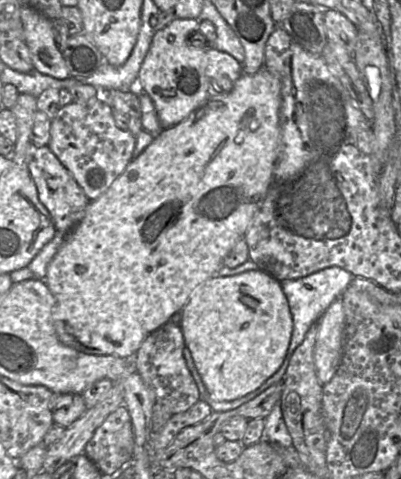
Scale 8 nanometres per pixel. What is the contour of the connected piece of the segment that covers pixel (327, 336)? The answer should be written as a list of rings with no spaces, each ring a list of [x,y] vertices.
[[[341,298],[334,300],[317,322],[314,364],[322,385],[335,375],[342,357],[345,313]]]

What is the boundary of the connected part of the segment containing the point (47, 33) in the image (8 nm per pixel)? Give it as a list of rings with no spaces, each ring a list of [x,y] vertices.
[[[22,6],[21,21],[23,39],[30,52],[33,70],[58,80],[69,78],[63,54],[54,40],[52,20],[35,8]]]

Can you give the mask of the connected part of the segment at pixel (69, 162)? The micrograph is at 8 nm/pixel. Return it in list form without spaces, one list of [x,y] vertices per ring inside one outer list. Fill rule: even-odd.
[[[103,100],[79,105],[71,102],[63,106],[51,122],[49,148],[71,173],[89,201],[102,196],[125,171],[133,159],[136,137],[130,131],[120,130],[115,123],[112,108]]]

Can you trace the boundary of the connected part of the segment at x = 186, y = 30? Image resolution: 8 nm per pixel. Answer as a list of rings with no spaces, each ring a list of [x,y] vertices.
[[[175,18],[154,33],[140,67],[137,86],[151,98],[163,130],[184,121],[208,99],[204,69],[207,49],[188,43],[192,34],[199,33],[198,29],[198,19]]]

